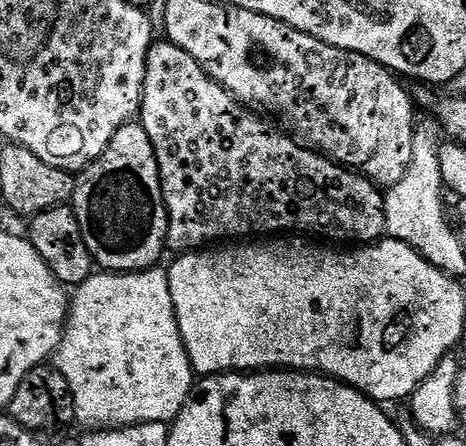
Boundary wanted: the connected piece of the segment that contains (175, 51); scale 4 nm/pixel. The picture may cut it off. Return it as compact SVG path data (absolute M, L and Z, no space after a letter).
M169 42L155 43L148 54L146 63L146 77L144 78L144 94L142 95L142 111L140 123L142 129L148 134L152 146L156 150L158 169L162 179L162 197L166 200L166 209L170 219L170 229L166 235L166 243L169 251L174 254L185 254L201 249L209 240L214 242L226 242L229 236L234 238L270 238L275 234L301 234L306 238L318 238L314 236L327 236L330 240L355 240L358 246L369 246L383 239L386 231L386 209L384 196L374 189L375 181L351 170L329 158L311 150L309 147L301 148L299 141L293 135L281 136L273 132L258 116L249 116L247 109L239 104L225 88L221 88L199 64L192 54L180 50L180 46Z

